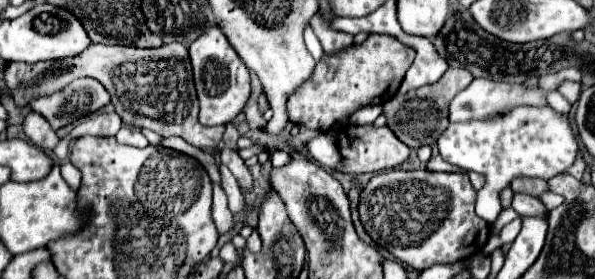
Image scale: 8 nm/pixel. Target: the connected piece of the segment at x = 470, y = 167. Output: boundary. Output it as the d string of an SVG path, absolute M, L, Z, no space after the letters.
M518 105L504 115L482 121L470 119L466 123L450 123L438 137L438 149L448 163L486 177L484 187L478 191L476 213L488 223L494 223L500 213L500 191L510 187L516 177L538 177L548 181L554 175L564 173L578 155L578 139L568 115L558 113L548 105Z

